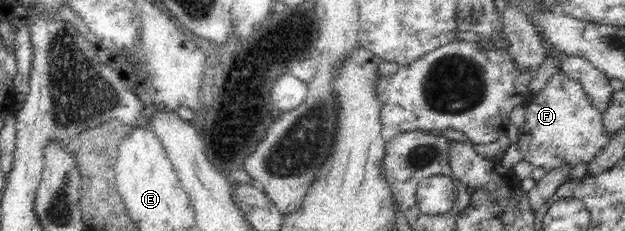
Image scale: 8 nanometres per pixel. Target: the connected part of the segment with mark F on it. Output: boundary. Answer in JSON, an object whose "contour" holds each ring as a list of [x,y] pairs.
{"contour":[[[562,71],[551,76],[546,87],[524,105],[525,118],[519,128],[518,144],[523,163],[541,166],[546,172],[570,165],[589,164],[609,141],[600,112],[586,96],[583,86]]]}

